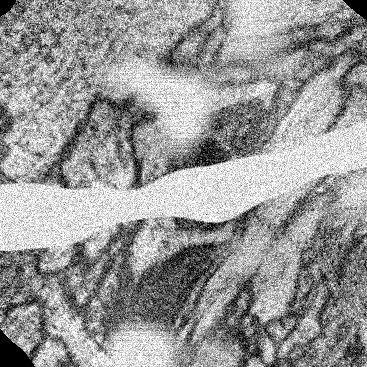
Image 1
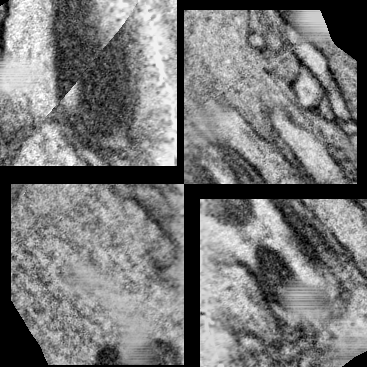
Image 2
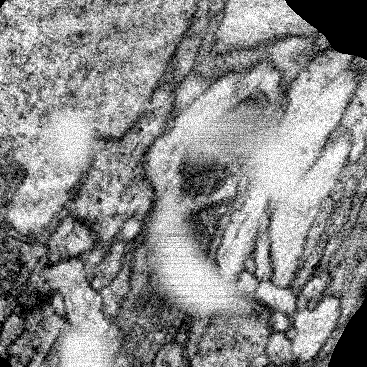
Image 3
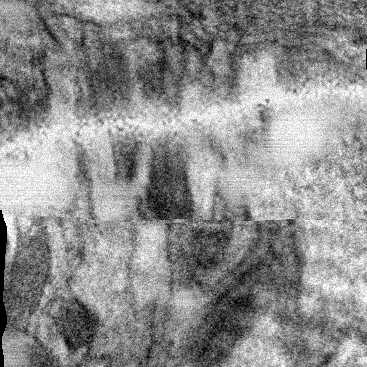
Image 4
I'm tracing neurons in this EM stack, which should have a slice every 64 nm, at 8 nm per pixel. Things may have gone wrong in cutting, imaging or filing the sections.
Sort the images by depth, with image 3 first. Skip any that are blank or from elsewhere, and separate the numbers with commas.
3, 1, 4, 2

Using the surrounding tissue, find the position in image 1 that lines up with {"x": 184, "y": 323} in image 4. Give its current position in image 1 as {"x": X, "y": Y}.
{"x": 299, "y": 77}

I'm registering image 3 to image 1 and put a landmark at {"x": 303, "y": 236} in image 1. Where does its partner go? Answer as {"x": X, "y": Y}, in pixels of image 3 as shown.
{"x": 306, "y": 207}

